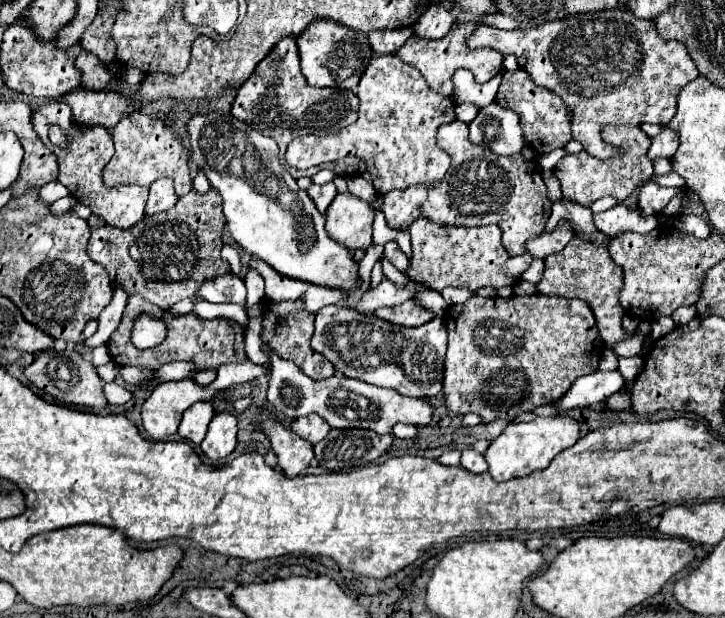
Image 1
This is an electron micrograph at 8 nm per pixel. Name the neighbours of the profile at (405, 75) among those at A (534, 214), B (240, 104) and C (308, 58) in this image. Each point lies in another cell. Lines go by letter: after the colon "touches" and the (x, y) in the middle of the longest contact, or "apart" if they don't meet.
A: touches (445, 172)
B: touches (326, 134)
C: touches (363, 72)

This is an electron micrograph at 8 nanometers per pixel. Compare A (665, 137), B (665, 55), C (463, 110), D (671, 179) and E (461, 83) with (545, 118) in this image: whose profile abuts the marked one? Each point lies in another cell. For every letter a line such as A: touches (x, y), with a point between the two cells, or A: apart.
A: apart
B: touches (553, 93)
C: apart
D: apart
E: touches (498, 87)

